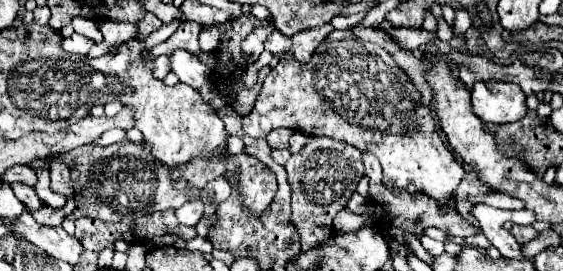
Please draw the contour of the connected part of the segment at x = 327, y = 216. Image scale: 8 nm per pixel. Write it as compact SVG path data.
M308 137L304 149L288 159L284 165L288 173L288 183L292 187L292 217L300 237L300 253L308 253L320 247L328 237L332 237L334 215L346 207L350 195L356 191L358 181L364 177L362 153L346 143L328 137Z

